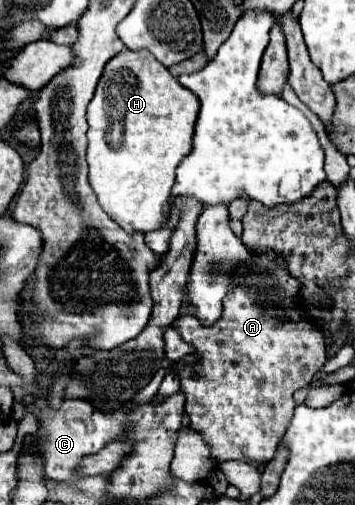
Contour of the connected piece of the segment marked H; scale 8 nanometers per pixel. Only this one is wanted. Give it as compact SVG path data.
M147 49L115 55L87 107L89 185L103 211L125 231L153 231L165 223L179 163L193 149L199 99Z

